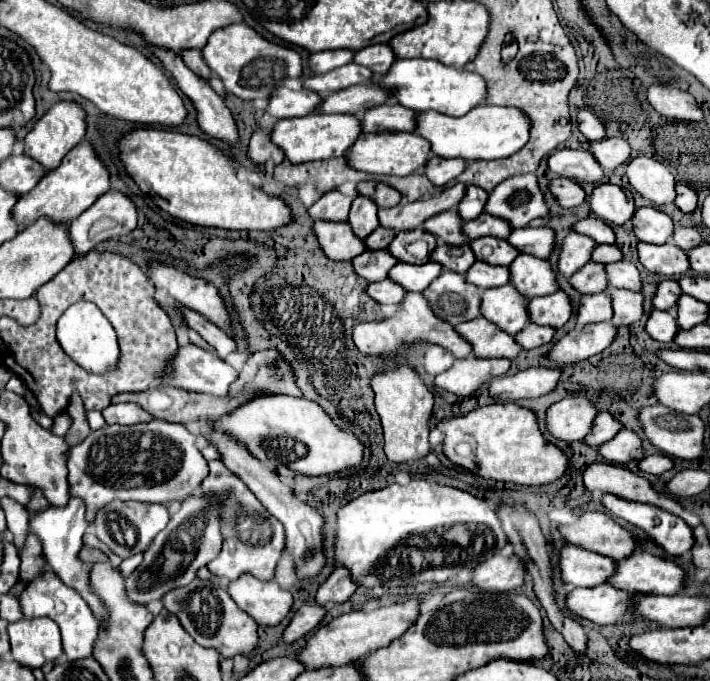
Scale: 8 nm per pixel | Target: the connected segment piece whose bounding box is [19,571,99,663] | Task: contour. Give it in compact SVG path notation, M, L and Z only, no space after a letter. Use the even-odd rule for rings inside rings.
M45 571L41 577L33 579L29 587L21 593L19 601L25 617L51 617L59 625L63 637L63 653L68 662L93 657L93 647L99 635L99 621L93 617L83 597L75 589L61 583L61 579L53 571Z

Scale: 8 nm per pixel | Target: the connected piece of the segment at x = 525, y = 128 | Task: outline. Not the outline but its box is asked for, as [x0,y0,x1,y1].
[417,105,531,161]

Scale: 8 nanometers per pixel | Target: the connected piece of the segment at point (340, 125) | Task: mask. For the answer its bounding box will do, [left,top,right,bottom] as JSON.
[271,113,363,163]

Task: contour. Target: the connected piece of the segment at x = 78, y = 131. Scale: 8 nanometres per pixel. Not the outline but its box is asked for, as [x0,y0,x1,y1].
[25,101,87,171]

